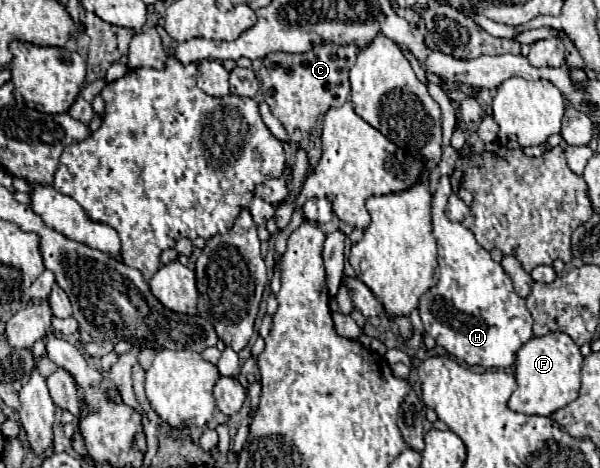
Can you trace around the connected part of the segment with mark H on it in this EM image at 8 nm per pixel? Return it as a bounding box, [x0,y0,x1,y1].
[420,177,532,369]

